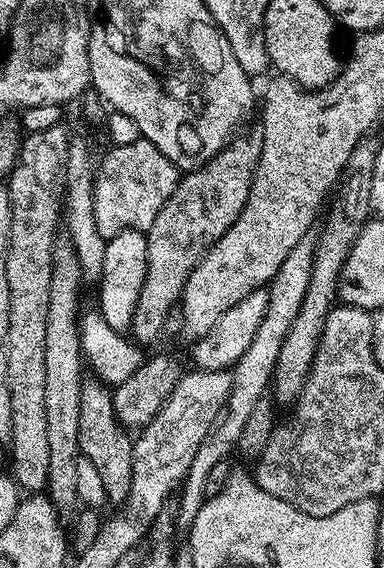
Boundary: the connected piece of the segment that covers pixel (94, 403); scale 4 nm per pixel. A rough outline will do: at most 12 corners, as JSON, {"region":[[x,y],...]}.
{"region":[[80,385],[78,442],[122,506],[134,470],[133,437],[114,414],[113,389]]}

